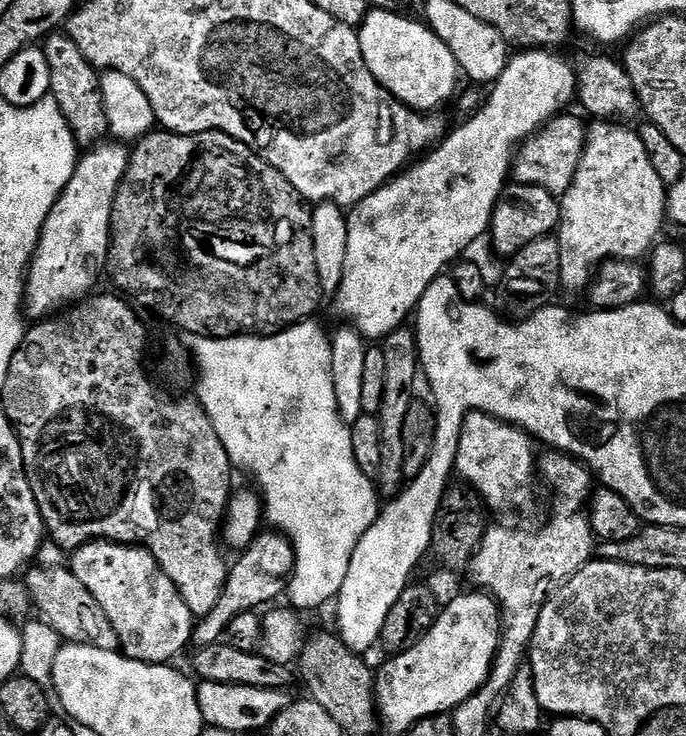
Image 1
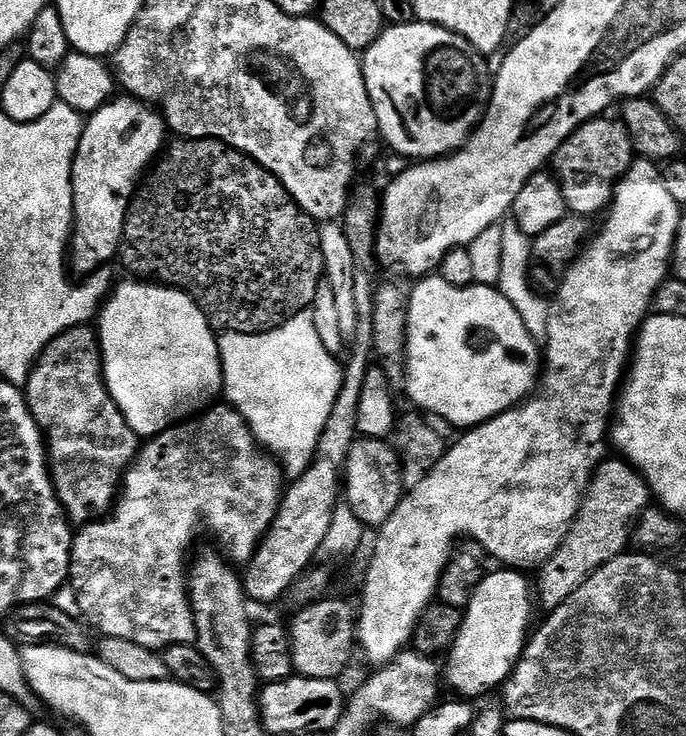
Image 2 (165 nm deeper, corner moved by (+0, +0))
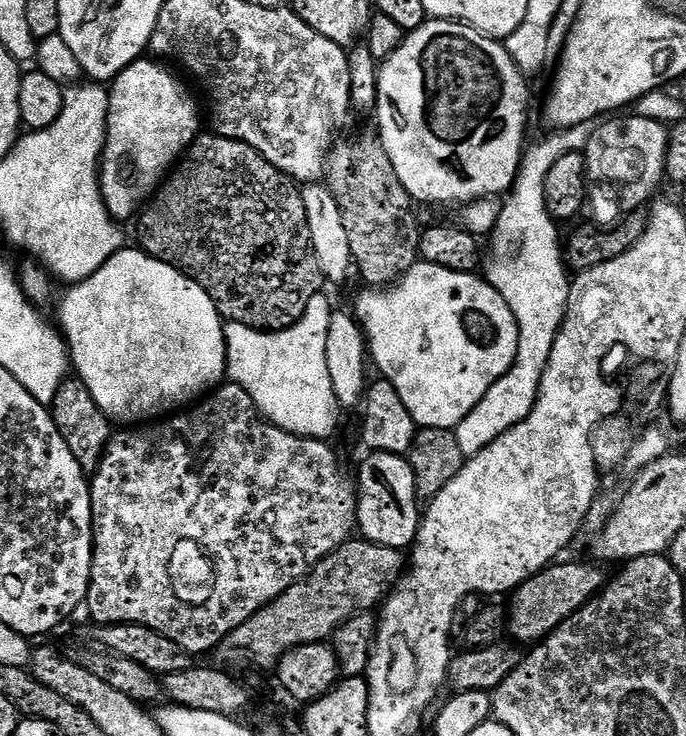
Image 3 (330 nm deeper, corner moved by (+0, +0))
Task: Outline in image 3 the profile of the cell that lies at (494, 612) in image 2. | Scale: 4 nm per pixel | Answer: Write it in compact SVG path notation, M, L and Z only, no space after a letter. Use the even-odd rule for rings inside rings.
M553 563L551 566L525 580L519 588L515 589L512 600L512 612L507 613L506 628L510 633L511 639L521 645L531 645L539 642L545 636L549 636L561 622L577 612L579 608L588 603L593 596L597 595L605 587L606 579L592 564L560 564ZM516 596L516 597L515 597ZM516 639L516 640L515 640ZM532 640L532 641L531 641ZM524 643L524 644L523 644Z

